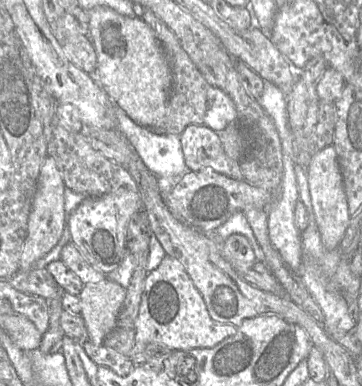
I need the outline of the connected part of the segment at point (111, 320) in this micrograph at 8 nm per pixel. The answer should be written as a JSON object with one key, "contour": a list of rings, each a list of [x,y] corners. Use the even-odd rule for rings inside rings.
{"contour":[[[107,277],[98,283],[84,285],[78,297],[88,342],[103,345],[105,337],[115,327],[126,293],[126,288]]]}

